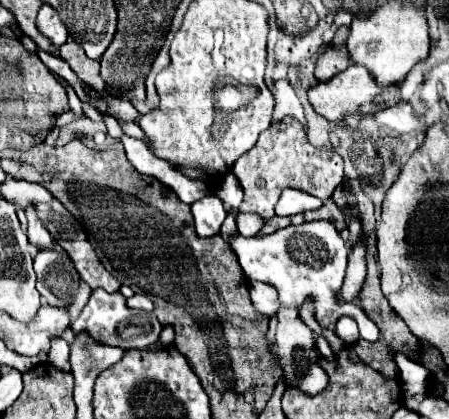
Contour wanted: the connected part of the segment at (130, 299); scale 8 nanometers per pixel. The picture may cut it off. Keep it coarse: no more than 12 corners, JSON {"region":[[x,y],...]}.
{"region":[[127,285],[119,292],[127,299],[133,309],[151,312],[154,308],[145,294],[134,294]]}

